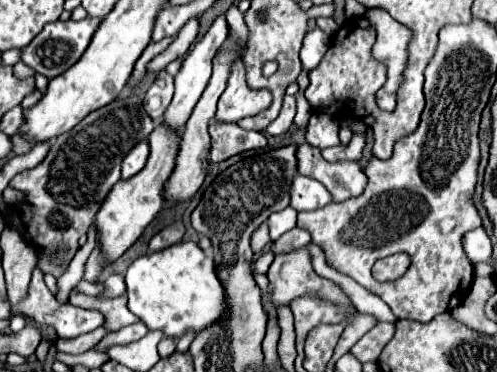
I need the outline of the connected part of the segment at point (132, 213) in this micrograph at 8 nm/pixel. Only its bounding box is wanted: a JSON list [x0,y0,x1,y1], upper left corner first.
[95,124,181,262]

